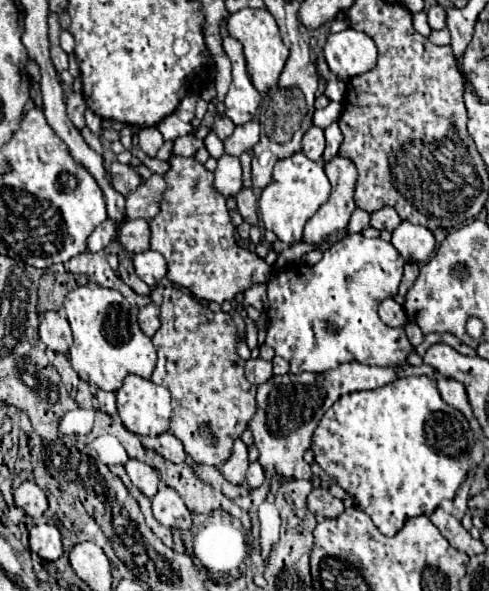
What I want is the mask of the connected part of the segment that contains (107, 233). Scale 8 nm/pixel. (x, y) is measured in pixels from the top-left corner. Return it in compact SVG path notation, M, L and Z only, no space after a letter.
M105 220L105 224L101 224L99 228L95 228L95 230L93 230L93 236L89 236L89 240L87 240L87 250L89 250L89 252L99 252L99 250L103 250L103 248L113 240L113 234L115 234L115 222Z

